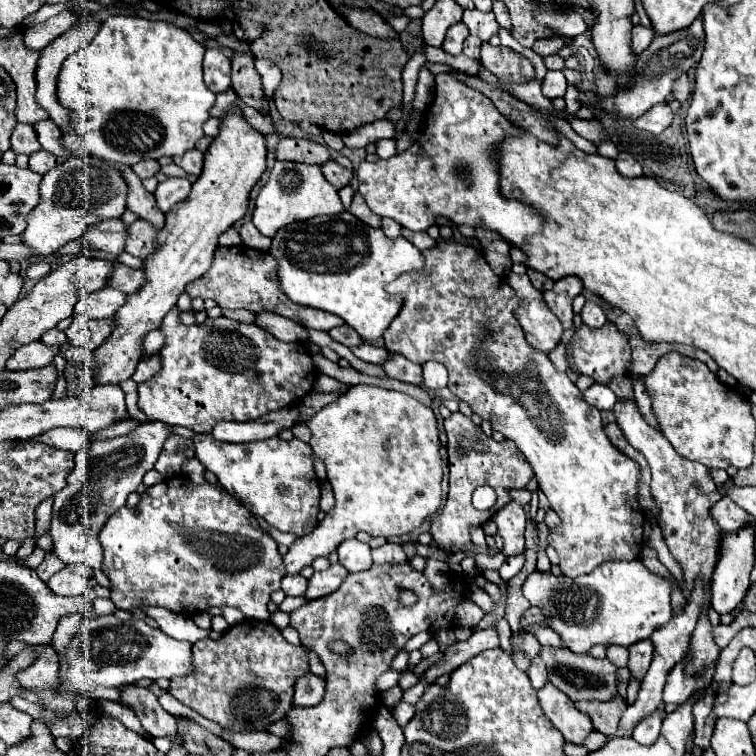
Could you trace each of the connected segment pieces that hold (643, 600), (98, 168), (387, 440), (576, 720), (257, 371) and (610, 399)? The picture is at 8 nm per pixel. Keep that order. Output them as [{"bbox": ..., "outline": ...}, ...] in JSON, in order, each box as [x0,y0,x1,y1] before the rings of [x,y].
[{"bbox":[523,560,671,652],"outline":[[[641,560],[603,562],[591,574],[579,578],[533,572],[523,594],[531,606],[539,606],[551,620],[551,628],[561,636],[571,652],[587,652],[595,644],[631,646],[645,640],[653,630],[671,620],[671,580],[649,572]]]},{"bbox":[23,156,127,256],"outline":[[[95,156],[69,158],[43,176],[41,202],[27,218],[23,242],[35,248],[37,256],[49,256],[69,240],[79,238],[87,226],[109,218],[121,218],[125,212],[127,190],[125,178],[105,160]]]},{"bbox":[283,384,443,574],"outline":[[[357,384],[351,386],[337,402],[331,402],[327,408],[317,412],[307,426],[311,430],[309,444],[327,468],[327,480],[335,492],[335,508],[311,534],[297,538],[289,546],[289,552],[283,558],[289,574],[299,574],[301,568],[311,566],[319,556],[327,558],[343,540],[355,538],[357,532],[385,538],[409,534],[441,506],[443,469],[439,454],[439,428],[433,410],[415,398],[397,390]]]},{"bbox":[537,682,593,744],"outline":[[[551,682],[547,686],[543,686],[537,692],[537,696],[543,706],[543,712],[553,722],[553,726],[557,730],[561,730],[561,734],[567,742],[583,744],[587,734],[593,732],[591,718],[587,718],[587,714],[579,712],[575,708],[575,704],[571,702],[571,698],[567,698],[563,692],[559,692],[555,686],[551,686]]]},{"bbox":[137,310,317,432],"outline":[[[171,310],[163,320],[161,330],[167,334],[167,342],[159,352],[163,368],[151,380],[139,384],[137,404],[151,420],[185,426],[193,432],[211,432],[213,426],[221,420],[257,420],[271,410],[287,408],[297,398],[303,398],[311,390],[317,376],[317,368],[307,350],[297,344],[277,340],[273,334],[259,328],[257,324],[243,324],[221,316],[217,320],[205,320],[203,324],[185,326],[179,322],[179,314]]]},{"bbox":[583,382,617,410],"outline":[[[597,382],[583,392],[583,400],[587,404],[595,406],[597,410],[611,410],[615,406],[615,402],[617,402],[615,394],[611,390],[607,390],[605,384],[597,384]]]}]

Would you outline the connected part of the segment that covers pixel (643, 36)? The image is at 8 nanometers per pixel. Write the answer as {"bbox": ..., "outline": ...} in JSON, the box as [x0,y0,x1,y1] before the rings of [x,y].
{"bbox":[633,26,653,54],"outline":[[[635,26],[633,28],[633,52],[635,54],[641,54],[653,40],[653,30],[651,28],[645,28],[645,26]]]}

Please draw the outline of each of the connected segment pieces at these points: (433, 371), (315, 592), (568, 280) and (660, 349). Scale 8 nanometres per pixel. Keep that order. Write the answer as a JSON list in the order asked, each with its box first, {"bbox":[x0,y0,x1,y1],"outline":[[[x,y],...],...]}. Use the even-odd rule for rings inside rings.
[{"bbox":[423,362,447,390],"outline":[[[439,362],[423,364],[423,386],[429,390],[439,390],[447,386],[447,370]]]},{"bbox":[305,564,349,600],"outline":[[[333,564],[323,572],[315,572],[309,580],[309,588],[305,592],[305,598],[315,600],[315,598],[335,592],[341,586],[341,582],[347,578],[347,574],[349,572],[341,564]]]},{"bbox":[543,276,583,330],"outline":[[[565,276],[561,280],[555,282],[555,286],[547,292],[543,292],[545,304],[549,306],[549,310],[561,320],[563,330],[571,328],[573,324],[573,310],[571,310],[571,302],[575,296],[579,296],[583,292],[581,280],[575,276]]]},{"bbox":[627,334,719,376],"outline":[[[629,334],[627,340],[629,340],[629,348],[631,348],[631,362],[627,366],[629,376],[645,376],[645,374],[649,374],[655,368],[657,360],[667,352],[679,352],[679,354],[689,356],[689,358],[699,358],[703,364],[709,366],[709,370],[713,374],[719,370],[719,366],[709,358],[709,354],[705,354],[703,350],[697,350],[693,346],[667,344],[667,342],[649,344],[639,334]]]}]

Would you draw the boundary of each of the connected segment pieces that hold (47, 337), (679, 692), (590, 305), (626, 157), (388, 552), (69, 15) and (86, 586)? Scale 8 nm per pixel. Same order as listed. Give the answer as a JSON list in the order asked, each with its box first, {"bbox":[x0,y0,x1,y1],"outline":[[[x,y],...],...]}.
[{"bbox":[41,328,65,346],"outline":[[[51,328],[51,330],[47,330],[45,334],[43,334],[43,338],[41,338],[41,342],[43,344],[47,344],[47,346],[61,346],[61,344],[65,344],[65,334],[59,330],[59,328]]]},{"bbox":[663,658,715,704],"outline":[[[683,658],[683,662],[675,664],[667,676],[667,684],[665,684],[665,692],[663,692],[663,700],[667,704],[687,702],[687,698],[691,698],[691,694],[695,690],[707,688],[713,680],[715,666],[711,666],[711,670],[707,674],[703,674],[703,678],[687,678],[687,674],[683,674],[683,666],[687,666],[687,658]]]},{"bbox":[581,300,607,328],"outline":[[[591,300],[583,306],[583,310],[581,310],[581,320],[583,320],[583,324],[589,326],[589,328],[601,328],[601,326],[607,322],[603,310],[601,310],[595,302],[591,302]]]},{"bbox":[615,152,643,178],"outline":[[[621,152],[619,158],[615,158],[615,168],[617,168],[619,174],[623,174],[623,176],[631,176],[631,178],[643,174],[639,162],[637,162],[631,154],[627,154],[627,152]]]},{"bbox":[371,542,407,564],"outline":[[[391,542],[375,548],[371,552],[371,556],[373,556],[375,564],[399,564],[399,562],[407,562],[407,556],[405,556],[403,548],[399,544],[391,544]]]},{"bbox":[25,10,75,50],"outline":[[[65,10],[61,14],[57,14],[55,18],[49,18],[43,24],[31,26],[25,30],[25,46],[29,50],[43,50],[47,44],[51,44],[59,34],[63,34],[65,30],[69,30],[75,24],[75,14],[71,10]]]},{"bbox":[47,564,97,596],"outline":[[[67,564],[47,582],[47,586],[59,596],[79,596],[91,590],[95,584],[97,582],[93,578],[91,568],[83,564]]]}]

